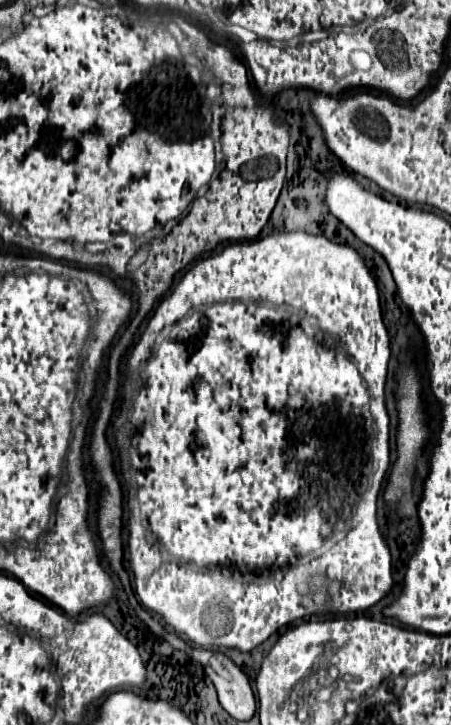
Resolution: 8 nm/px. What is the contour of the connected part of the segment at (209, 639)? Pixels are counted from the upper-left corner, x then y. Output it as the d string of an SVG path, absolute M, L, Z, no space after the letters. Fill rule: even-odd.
M276 231L260 239L232 243L208 259L198 259L170 289L170 295L160 300L144 333L138 337L126 358L126 378L121 385L121 402L118 415L112 421L112 431L120 451L121 474L128 491L127 559L136 579L136 593L142 605L160 615L170 631L184 637L198 649L228 647L248 653L286 623L308 615L344 615L362 611L378 603L392 589L390 549L377 517L378 496L386 471L391 466L390 418L385 403L390 358L390 337L382 323L380 295L370 269L352 247L334 243L324 235L312 235L308 231ZM260 301L272 303L272 309L260 309ZM296 495L318 495L320 503L324 503L324 519L322 507L316 499L310 499L304 509L300 509L300 503L298 509L290 507L288 503Z

